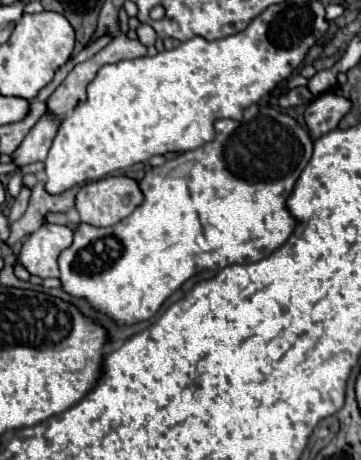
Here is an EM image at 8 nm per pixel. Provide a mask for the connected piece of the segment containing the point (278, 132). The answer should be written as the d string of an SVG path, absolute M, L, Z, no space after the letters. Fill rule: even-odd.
M251 104L241 120L217 120L215 138L211 142L183 152L145 174L139 182L145 200L127 218L109 228L79 224L73 232L73 244L63 250L57 260L61 290L87 300L93 310L109 316L115 324L131 326L155 316L161 304L193 274L207 268L221 270L229 264L249 264L267 258L273 250L283 246L295 228L285 200L307 166L311 152L313 140L309 132L275 108ZM97 242L103 242L101 252L93 248Z

